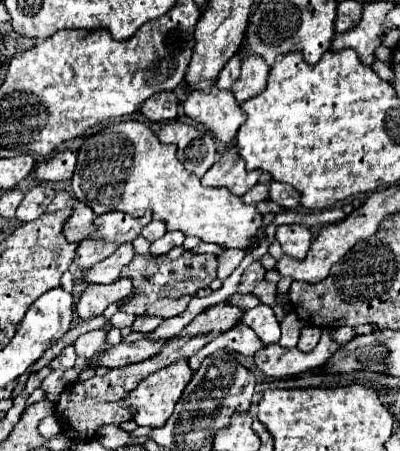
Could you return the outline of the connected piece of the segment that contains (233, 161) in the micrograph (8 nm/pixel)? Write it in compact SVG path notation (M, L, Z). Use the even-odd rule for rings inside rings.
M229 148L201 178L207 186L225 186L235 196L243 196L261 180L261 170L247 170L235 148Z

